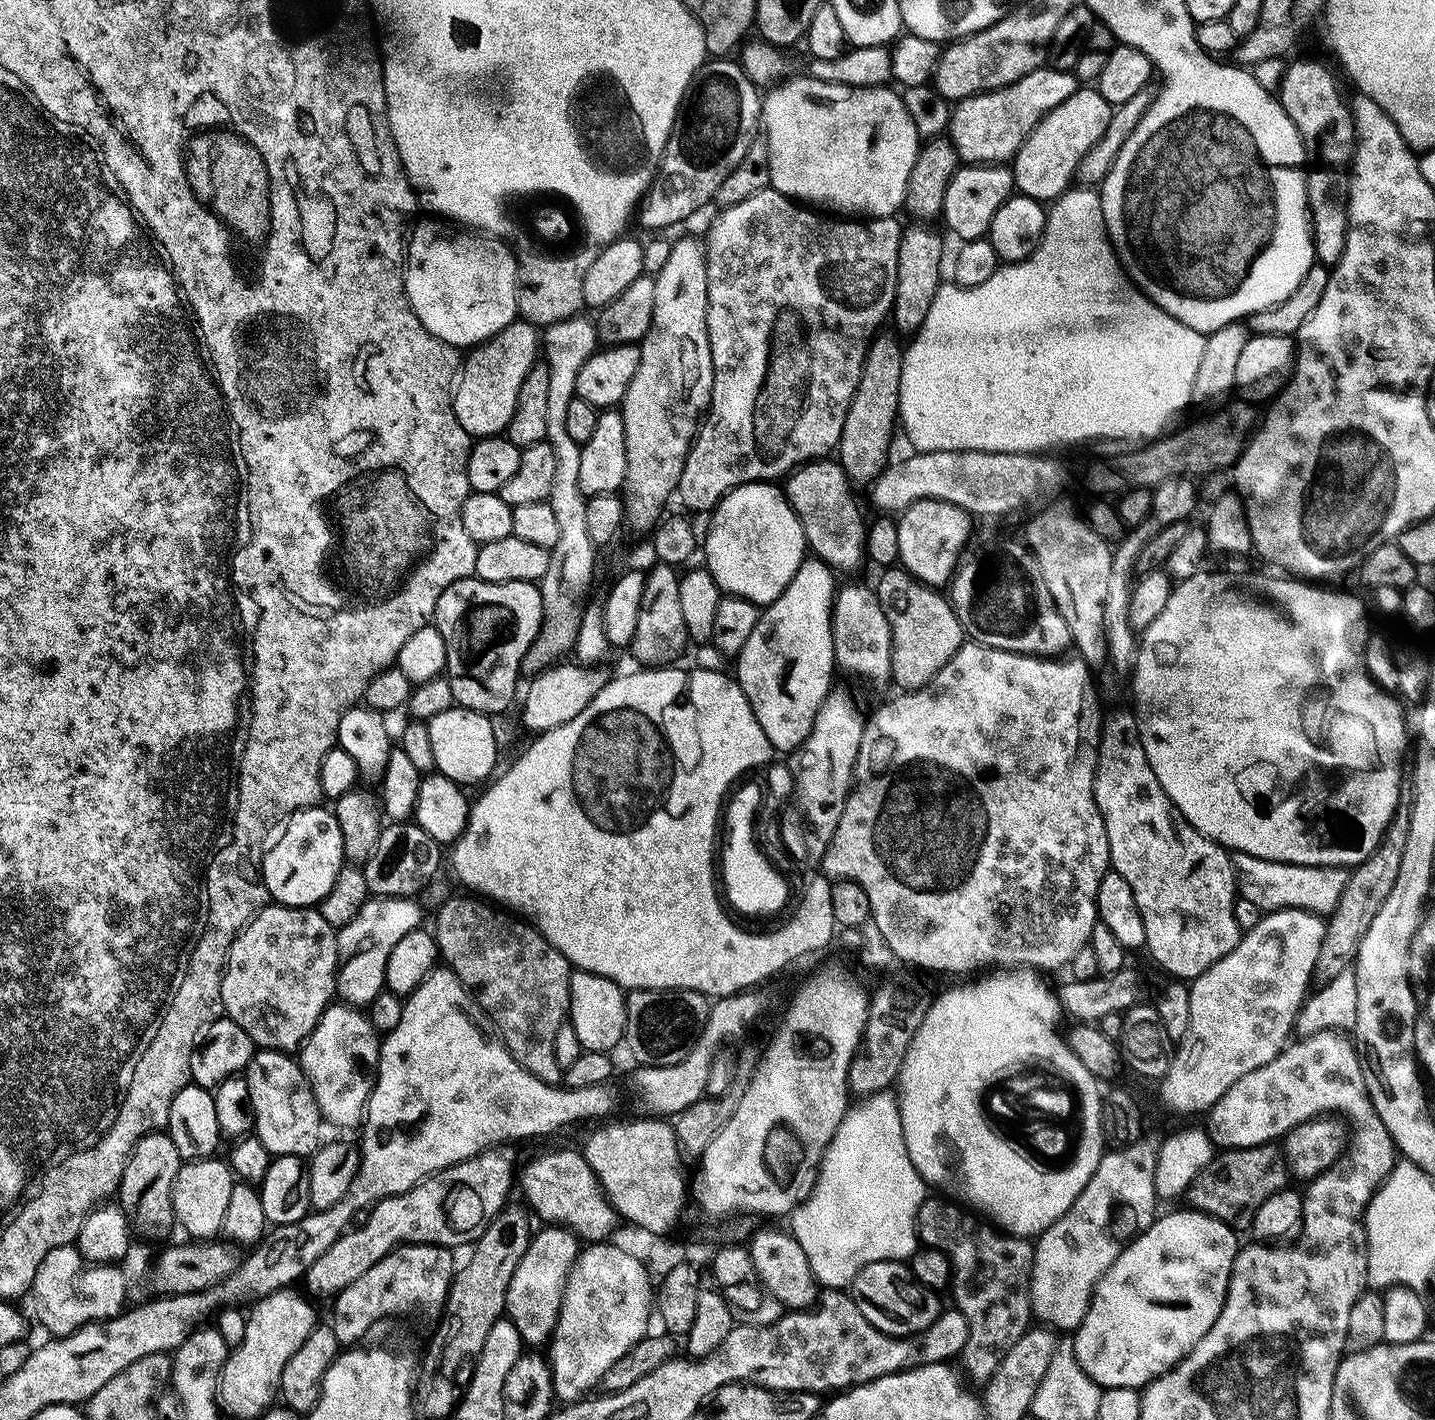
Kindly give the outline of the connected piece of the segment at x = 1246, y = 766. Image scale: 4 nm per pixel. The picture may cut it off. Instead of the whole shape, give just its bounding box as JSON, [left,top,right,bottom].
[1134,575,1410,870]

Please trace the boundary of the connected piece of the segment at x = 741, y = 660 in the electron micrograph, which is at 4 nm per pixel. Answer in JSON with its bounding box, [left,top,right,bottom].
[735,559,838,754]

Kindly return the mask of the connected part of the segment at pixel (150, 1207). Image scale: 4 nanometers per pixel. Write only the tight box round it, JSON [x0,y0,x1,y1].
[118,1132,184,1238]

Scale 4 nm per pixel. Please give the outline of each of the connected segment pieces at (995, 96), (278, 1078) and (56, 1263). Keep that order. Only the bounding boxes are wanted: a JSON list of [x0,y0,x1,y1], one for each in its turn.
[[949,66,1080,165],[246,1051,322,1158],[34,1246,128,1338]]

